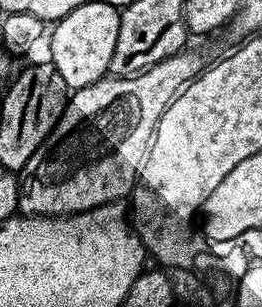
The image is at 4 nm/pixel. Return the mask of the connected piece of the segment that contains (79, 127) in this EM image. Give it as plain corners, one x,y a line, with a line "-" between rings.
184,48
130,78
108,76
74,91
67,99
63,115
53,132
33,152
19,178
19,210
27,216
66,216
80,214
110,202
126,199
135,189
139,170
151,147
162,114
196,77
209,66
203,50

